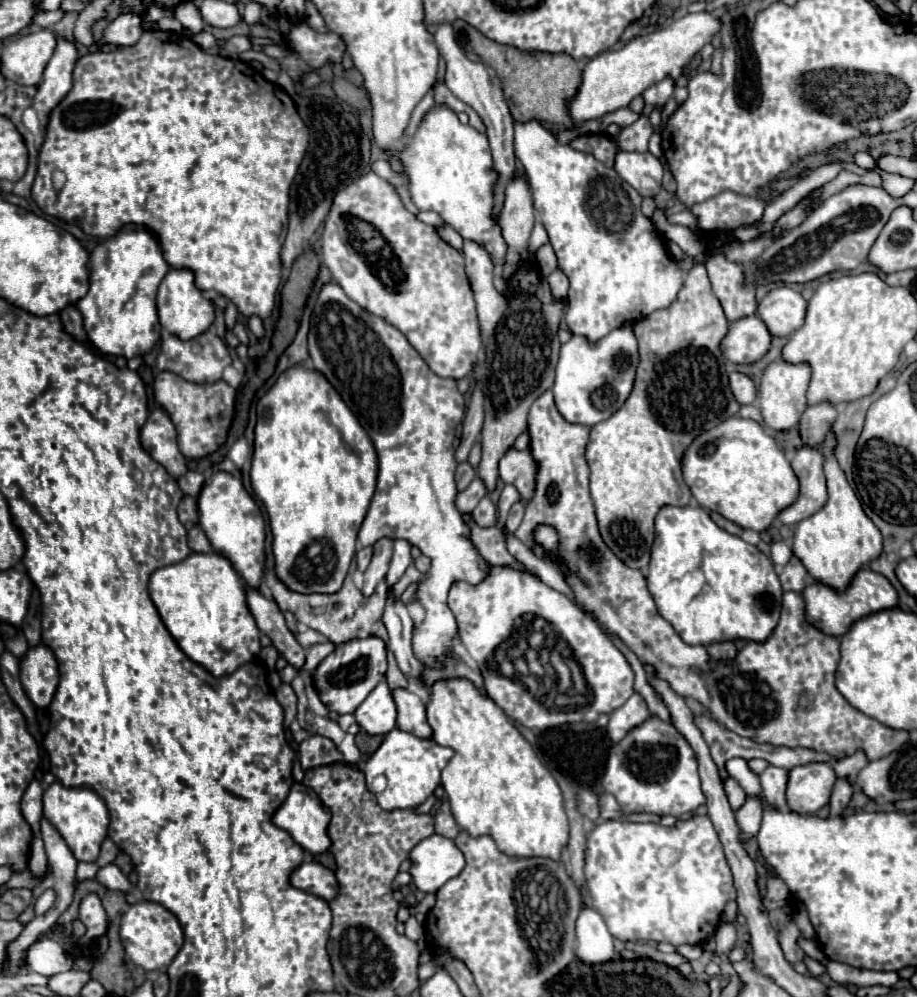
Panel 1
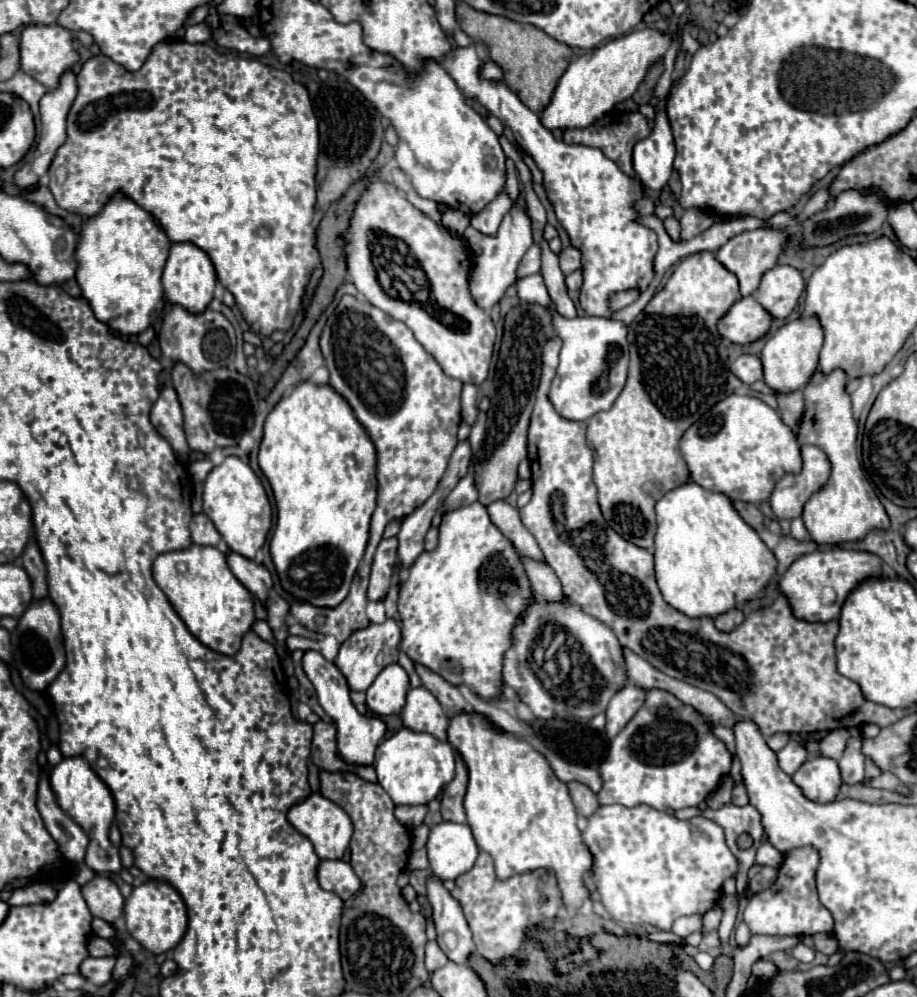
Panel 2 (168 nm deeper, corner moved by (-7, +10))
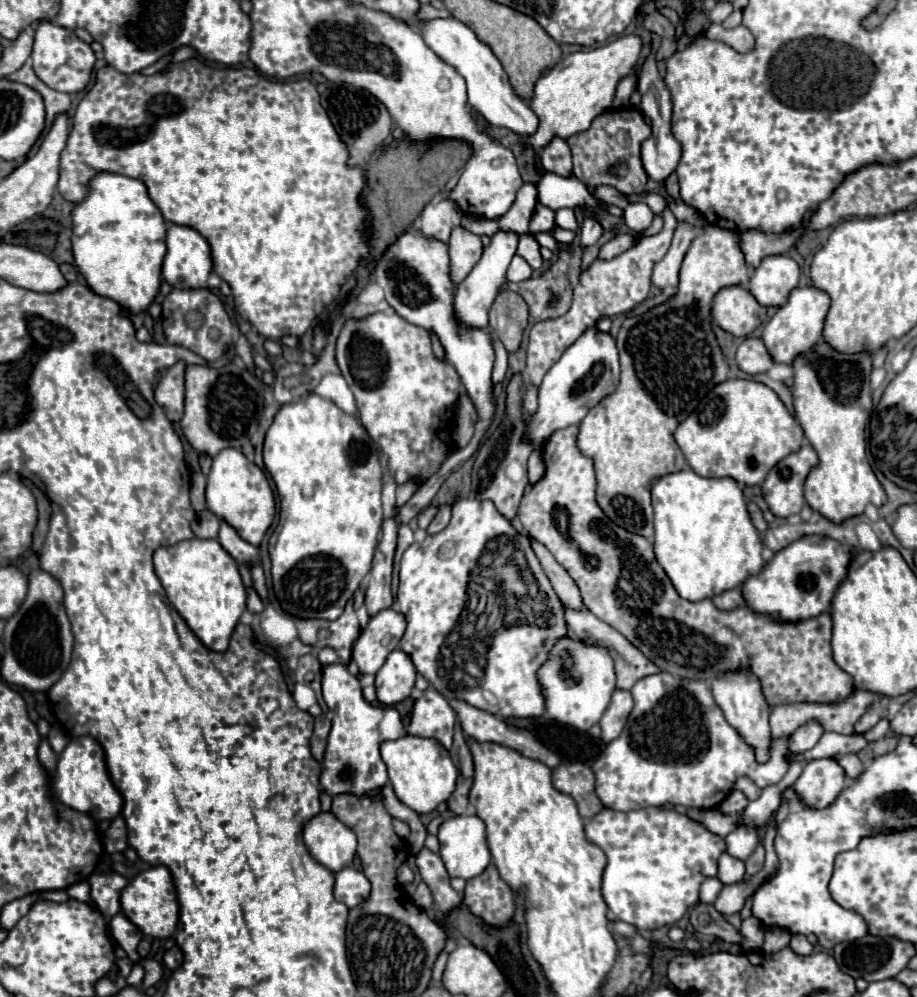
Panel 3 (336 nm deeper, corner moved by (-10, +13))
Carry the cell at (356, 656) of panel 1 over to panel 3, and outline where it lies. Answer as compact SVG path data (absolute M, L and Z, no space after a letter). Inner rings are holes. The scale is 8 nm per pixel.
M387 608L375 614L367 628L361 630L359 638L353 644L353 658L361 674L377 674L377 670L387 660L389 652L399 646L399 640L405 632L405 616L401 612Z

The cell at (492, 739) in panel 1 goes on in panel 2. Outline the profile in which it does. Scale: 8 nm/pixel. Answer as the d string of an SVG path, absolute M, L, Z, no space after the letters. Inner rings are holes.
M452 715L448 723L448 743L462 755L468 769L468 789L464 797L466 823L470 825L478 847L494 857L496 875L500 879L508 879L516 873L548 867L558 877L566 909L574 913L582 901L590 897L590 889L584 885L584 879L592 871L592 855L576 827L576 809L568 787L554 775L546 757L538 753L528 739L516 733L490 731L490 723L486 723L482 715Z

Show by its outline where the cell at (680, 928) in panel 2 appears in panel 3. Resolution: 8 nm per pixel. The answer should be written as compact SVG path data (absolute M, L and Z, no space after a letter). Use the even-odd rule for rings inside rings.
M717 876L705 880L705 882L701 884L701 896L699 896L701 902L705 902L705 904L713 904L715 898L717 898L717 894L721 892L721 888L723 888L723 884L721 884L721 880L719 880Z

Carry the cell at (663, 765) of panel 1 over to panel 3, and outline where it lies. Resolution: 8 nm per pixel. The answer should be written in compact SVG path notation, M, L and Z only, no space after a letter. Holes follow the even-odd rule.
M657 672L637 680L631 694L635 706L625 730L617 740L605 746L593 764L597 796L611 810L637 810L663 804L713 810L741 776L747 776L759 788L765 788L777 784L787 774L791 762L841 758L849 752L857 754L867 746L867 740L859 734L845 736L825 732L809 752L795 754L789 750L789 738L773 738L769 760L757 764L753 748L749 748L743 736L729 726L705 680L681 680L669 672Z

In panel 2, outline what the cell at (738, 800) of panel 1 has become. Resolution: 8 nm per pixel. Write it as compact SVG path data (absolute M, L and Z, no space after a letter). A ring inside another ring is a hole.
M736 783L732 789L732 803L734 805L746 805L748 803L748 791L744 783Z

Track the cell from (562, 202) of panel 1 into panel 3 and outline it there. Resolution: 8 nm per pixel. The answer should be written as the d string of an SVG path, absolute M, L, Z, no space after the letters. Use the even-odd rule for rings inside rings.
M433 18L433 20L421 20L419 32L425 40L425 44L449 66L453 66L467 82L467 102L471 108L481 114L489 124L493 126L505 126L519 136L533 134L537 130L537 116L533 110L513 92L505 70L501 68L501 62L493 56L491 48L487 44L481 44L475 36L475 32L461 24L457 18Z

